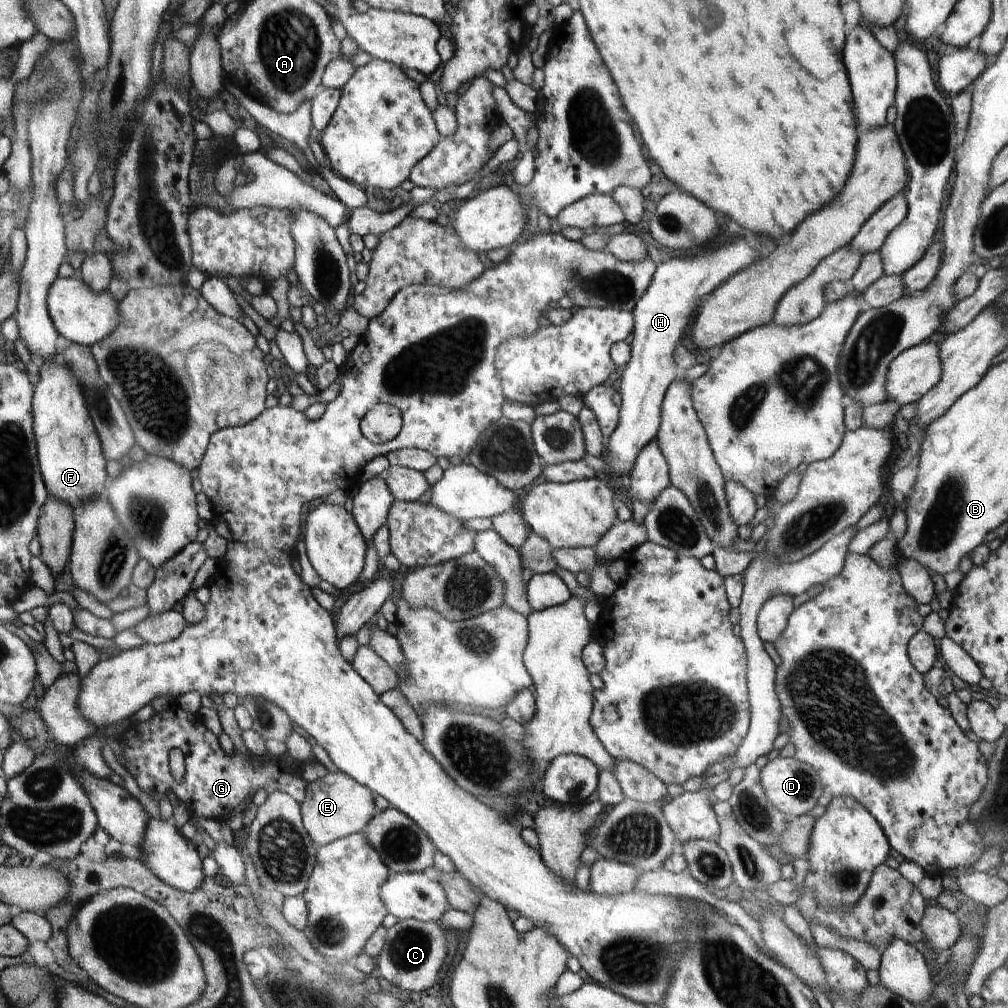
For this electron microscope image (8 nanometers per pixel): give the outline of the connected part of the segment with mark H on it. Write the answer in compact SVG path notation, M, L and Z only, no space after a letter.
M745 238L724 246L714 252L702 252L698 256L674 258L655 268L649 287L637 300L632 332L631 359L623 368L620 394L622 406L619 407L618 426L609 436L607 451L615 454L615 466L606 467L602 474L615 481L615 487L622 483L622 475L633 468L638 453L657 435L662 412L662 401L667 388L680 378L680 368L675 361L675 348L681 343L682 336L690 319L696 314L702 300L714 289L732 277L756 256L755 250Z

